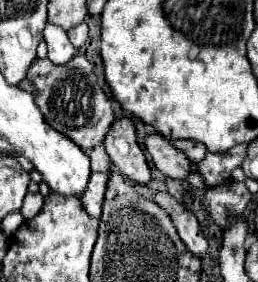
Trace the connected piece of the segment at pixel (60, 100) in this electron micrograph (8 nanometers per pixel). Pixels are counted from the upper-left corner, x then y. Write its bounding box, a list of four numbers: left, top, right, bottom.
[20,54,114,150]

